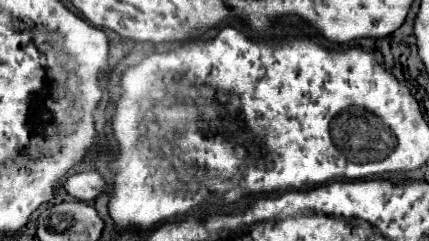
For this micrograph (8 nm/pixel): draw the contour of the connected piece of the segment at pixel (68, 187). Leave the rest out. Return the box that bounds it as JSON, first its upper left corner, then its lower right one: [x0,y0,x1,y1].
[64,172,106,202]

